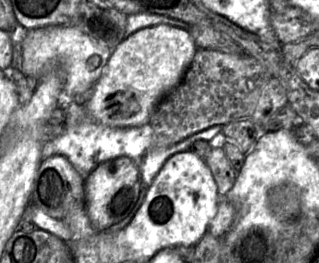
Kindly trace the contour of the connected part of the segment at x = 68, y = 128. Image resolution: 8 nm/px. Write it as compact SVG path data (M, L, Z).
M64 94L62 95L62 105L58 108L62 108L66 114L65 131L59 137L44 141L41 149L42 160L53 155L63 155L85 180L100 164L117 157L126 156L136 163L140 170L143 184L149 187L169 157L181 151L188 151L190 146L198 140L204 140L212 144L217 142L221 137L223 127L215 125L197 132L170 147L157 148L154 145L153 128L150 123L128 128L103 125L90 116L85 105L68 100Z

